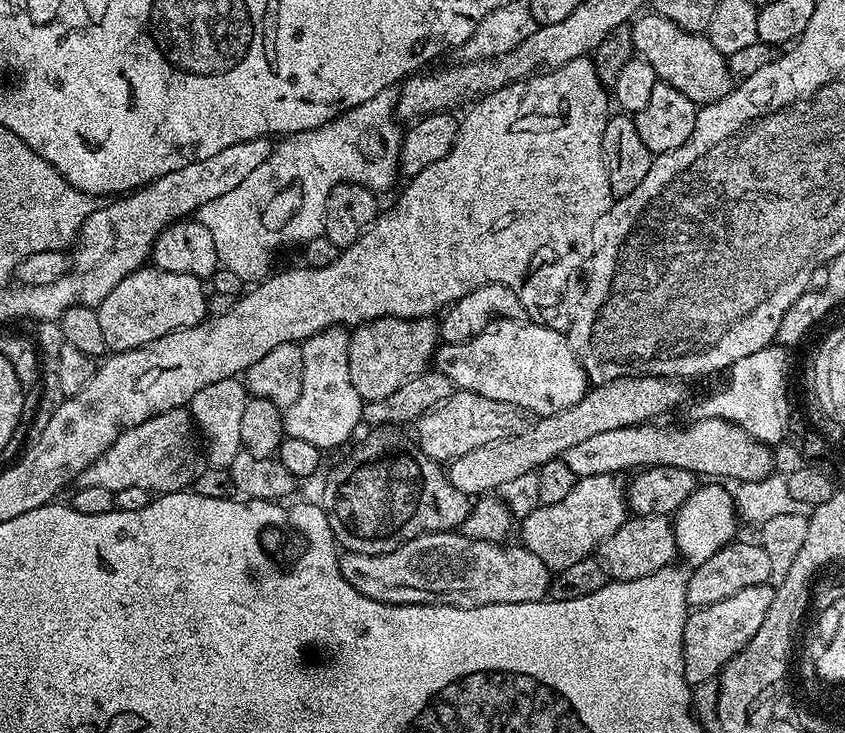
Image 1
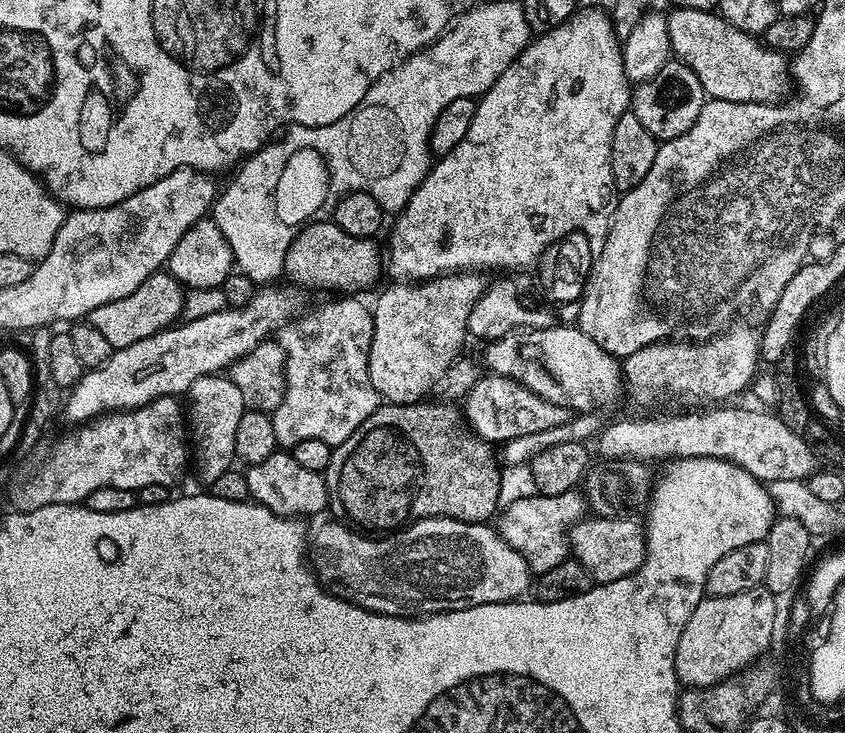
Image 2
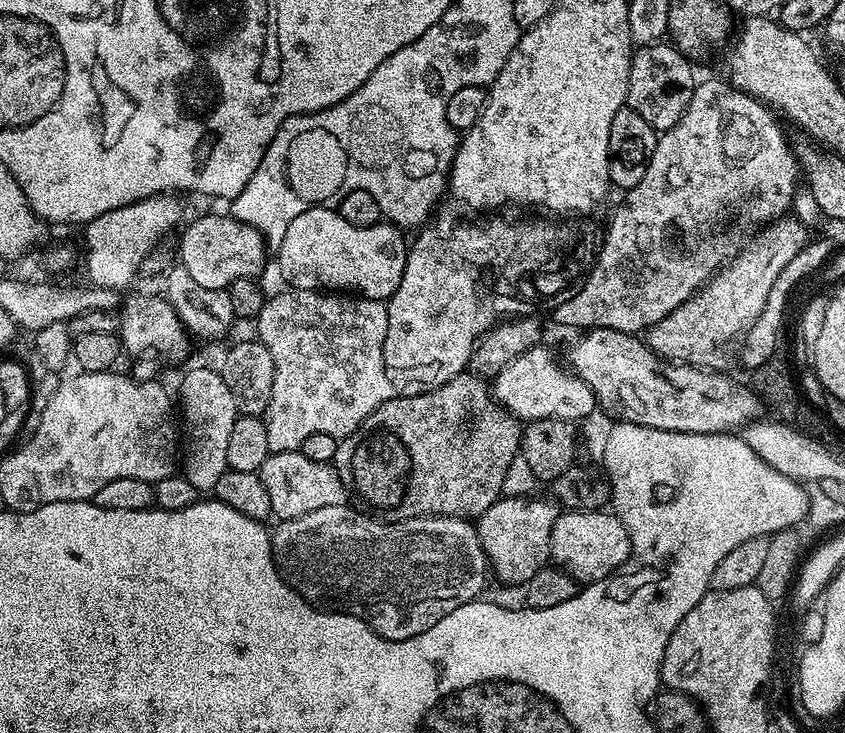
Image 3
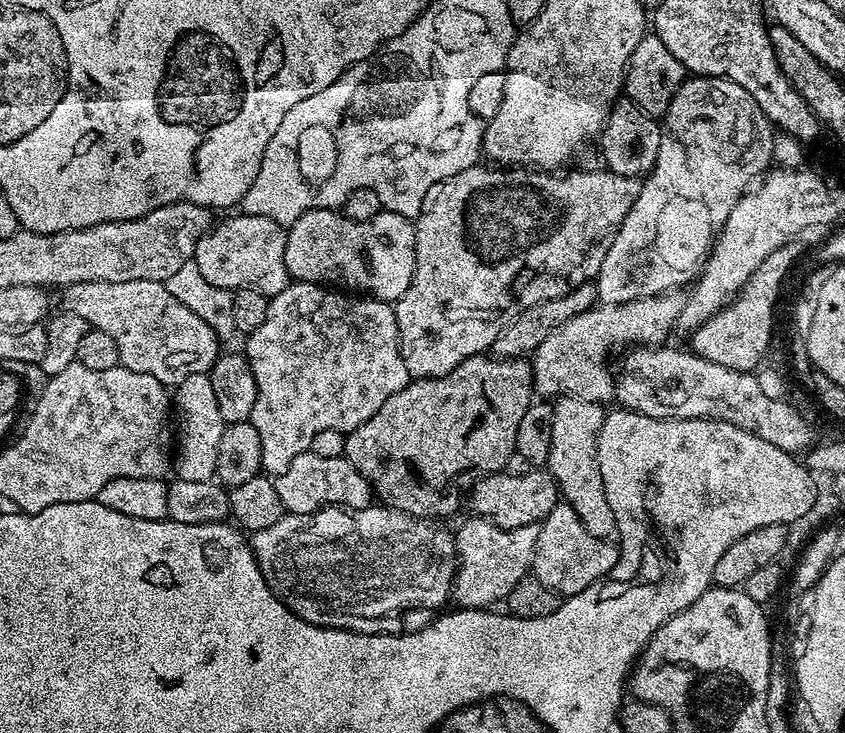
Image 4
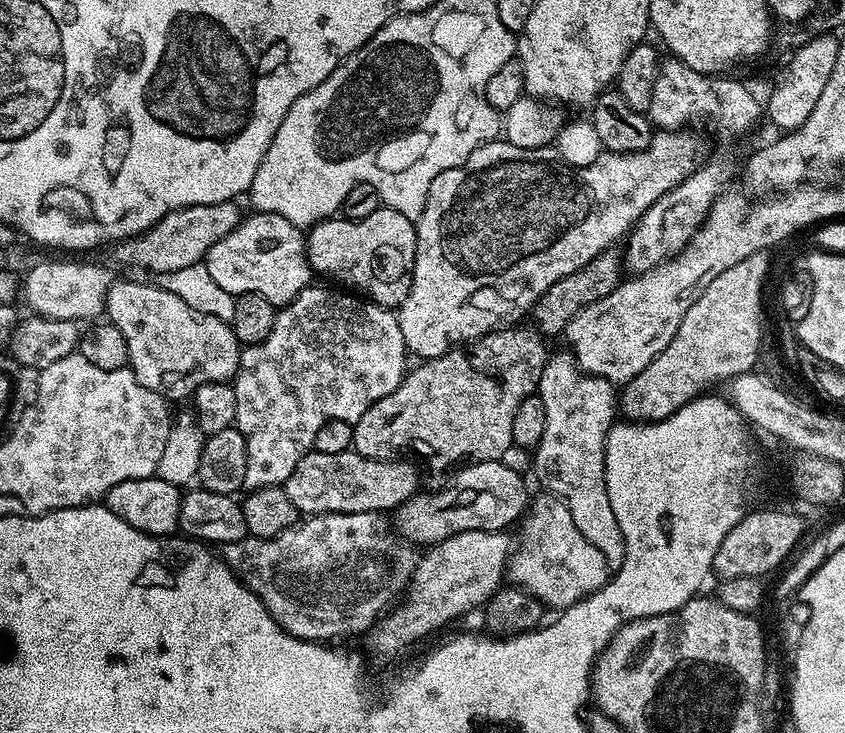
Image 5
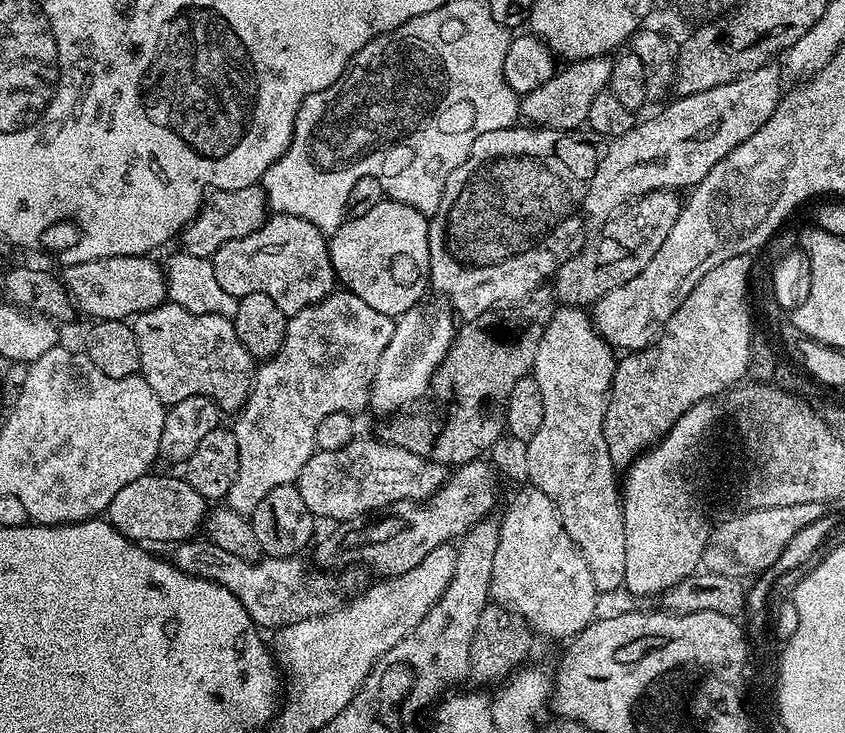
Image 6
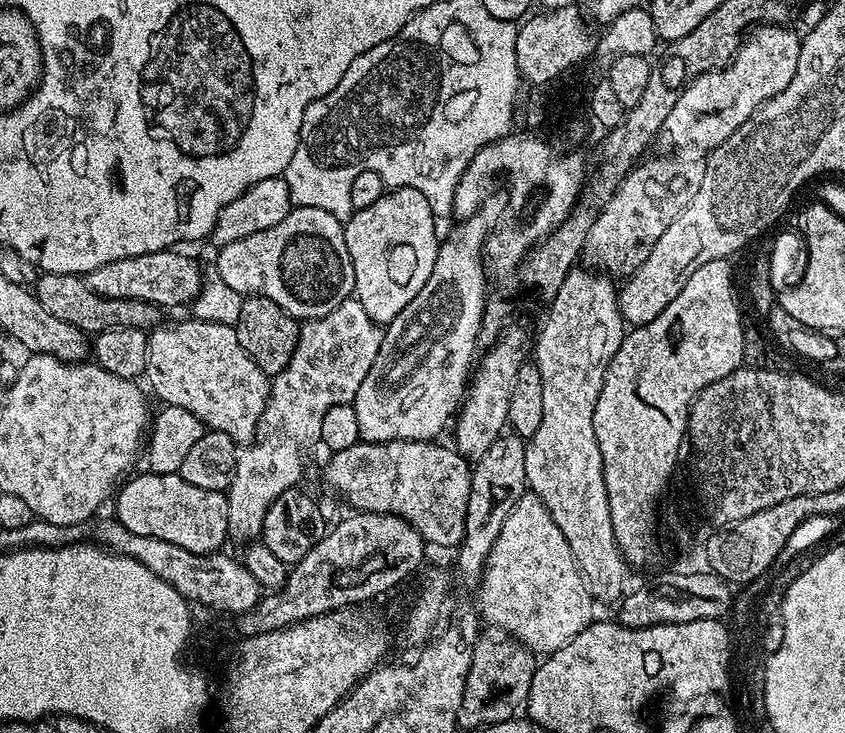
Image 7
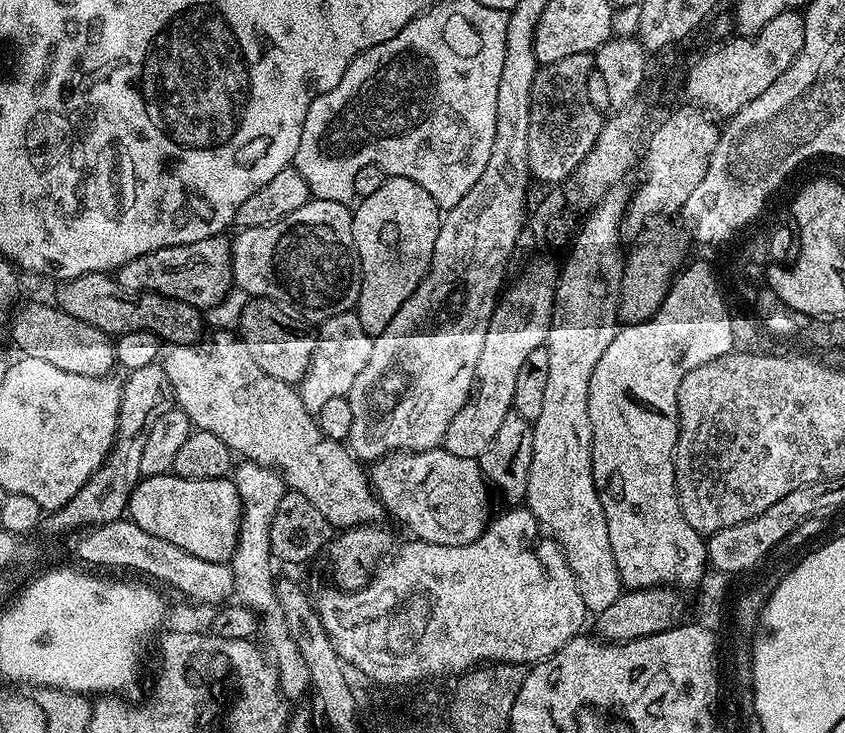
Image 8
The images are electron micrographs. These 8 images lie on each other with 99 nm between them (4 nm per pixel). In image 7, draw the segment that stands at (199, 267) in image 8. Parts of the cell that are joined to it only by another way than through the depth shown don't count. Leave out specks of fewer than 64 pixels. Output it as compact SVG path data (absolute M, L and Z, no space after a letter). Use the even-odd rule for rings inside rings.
M180 250L151 252L115 260L87 273L86 279L92 290L103 296L159 304L164 310L174 307L175 304L191 305L199 295L202 285L199 266L190 257L183 256Z

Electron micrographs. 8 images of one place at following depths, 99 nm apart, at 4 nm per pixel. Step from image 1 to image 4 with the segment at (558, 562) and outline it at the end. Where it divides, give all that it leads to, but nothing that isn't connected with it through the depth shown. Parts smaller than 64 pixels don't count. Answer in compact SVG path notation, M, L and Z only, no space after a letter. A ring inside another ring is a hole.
M473 515L472 520L468 520L460 529L455 529L456 554L458 557L458 567L456 569L456 582L452 586L451 599L457 600L460 608L482 608L491 609L499 602L507 601L509 594L522 582L524 576L529 575L534 550L538 542L540 524L530 526L518 526L517 528L499 528L492 520L485 520L484 517Z

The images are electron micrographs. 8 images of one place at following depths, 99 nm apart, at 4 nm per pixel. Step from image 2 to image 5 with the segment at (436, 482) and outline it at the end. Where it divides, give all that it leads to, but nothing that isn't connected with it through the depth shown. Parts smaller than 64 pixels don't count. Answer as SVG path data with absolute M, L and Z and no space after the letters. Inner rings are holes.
M524 326L501 327L495 332L488 332L485 336L480 336L476 340L471 341L470 346L453 346L449 352L442 354L438 358L417 363L417 368L413 372L411 369L405 375L404 381L393 392L386 394L386 398L374 402L374 406L370 406L370 410L366 410L366 414L362 414L362 418L358 418L356 423L352 425L352 448L358 454L362 454L371 460L398 460L401 458L411 458L416 462L425 460L428 463L429 470L432 472L444 472L447 468L452 467L452 469L455 469L465 462L477 464L478 462L486 462L487 460L499 460L503 451L513 445L514 414L518 414L518 406L523 400L533 395L539 389L544 363L548 361L550 355L549 349L544 349L544 343L546 343L545 337L537 332L535 327L520 327Z

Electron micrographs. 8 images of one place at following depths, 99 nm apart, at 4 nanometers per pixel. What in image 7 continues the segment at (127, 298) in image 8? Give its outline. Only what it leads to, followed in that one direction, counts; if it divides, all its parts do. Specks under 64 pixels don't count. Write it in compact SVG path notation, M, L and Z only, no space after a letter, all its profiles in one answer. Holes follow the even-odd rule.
M46 272L39 277L41 280L34 285L38 302L54 318L62 318L62 322L70 322L70 326L78 326L86 334L99 334L106 328L142 328L151 330L162 324L159 304L142 302L141 300L119 300L103 296L92 290L87 279L66 272Z

